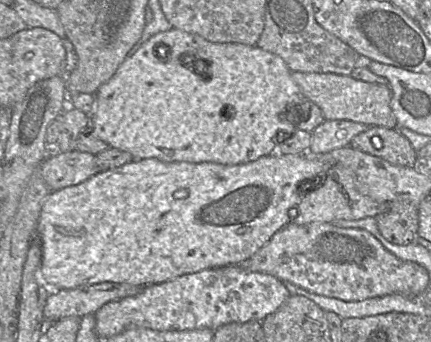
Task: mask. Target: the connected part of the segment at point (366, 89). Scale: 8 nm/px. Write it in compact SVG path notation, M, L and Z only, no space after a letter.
M292 72L292 79L306 99L321 109L325 120L349 120L367 127L397 129L397 120L391 109L392 91L389 86L333 73Z

